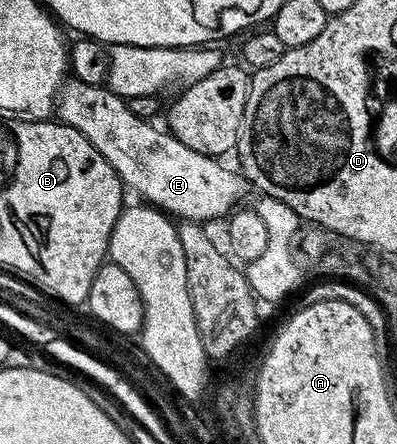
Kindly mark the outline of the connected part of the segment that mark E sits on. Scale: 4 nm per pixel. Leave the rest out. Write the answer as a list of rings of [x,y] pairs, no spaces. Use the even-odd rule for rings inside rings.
[[[76,78],[62,80],[57,90],[55,116],[60,123],[79,130],[107,158],[126,189],[134,188],[145,199],[142,201],[170,217],[185,222],[225,218],[251,192],[249,181],[240,171],[232,172],[220,159],[183,146],[168,130],[160,132],[155,125],[148,124],[144,115],[132,111],[126,97],[116,96],[108,86],[88,84]]]

